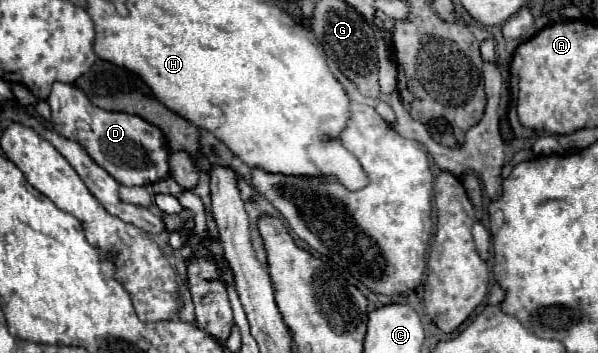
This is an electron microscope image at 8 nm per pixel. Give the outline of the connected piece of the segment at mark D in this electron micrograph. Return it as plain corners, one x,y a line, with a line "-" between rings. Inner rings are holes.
56,82
48,96
48,104
52,110
52,128
60,136
82,144
92,160
96,160
96,164
100,164
118,184
148,186
168,178
170,150
166,136
160,132
158,126
140,120
140,116
96,108
74,84

